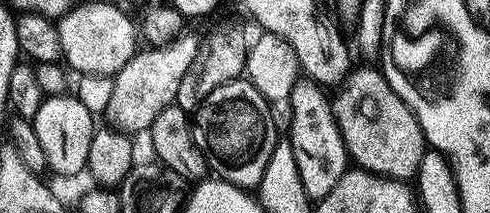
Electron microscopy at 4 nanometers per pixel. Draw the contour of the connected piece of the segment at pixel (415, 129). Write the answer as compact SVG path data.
M351 68L346 77L337 86L334 101L332 97L332 116L334 124L338 126L338 134L342 136L342 142L346 148L346 156L359 169L367 169L375 173L377 177L390 177L394 181L409 182L415 176L420 167L420 159L426 154L428 148L426 137L422 134L420 123L416 115L392 91L388 79L382 74L381 68L357 69Z

